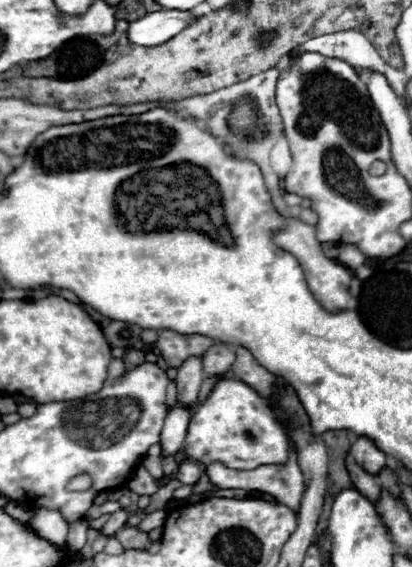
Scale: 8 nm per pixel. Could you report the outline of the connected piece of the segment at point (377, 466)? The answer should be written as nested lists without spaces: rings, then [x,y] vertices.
[[[359,436],[353,444],[349,454],[353,456],[353,460],[363,466],[369,474],[377,474],[381,472],[381,468],[387,464],[387,456],[367,438],[367,436]]]

